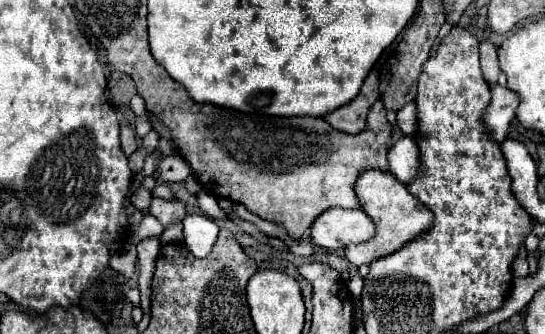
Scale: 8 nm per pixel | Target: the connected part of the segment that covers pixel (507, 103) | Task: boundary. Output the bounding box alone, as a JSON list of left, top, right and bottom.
[483,86,519,146]

